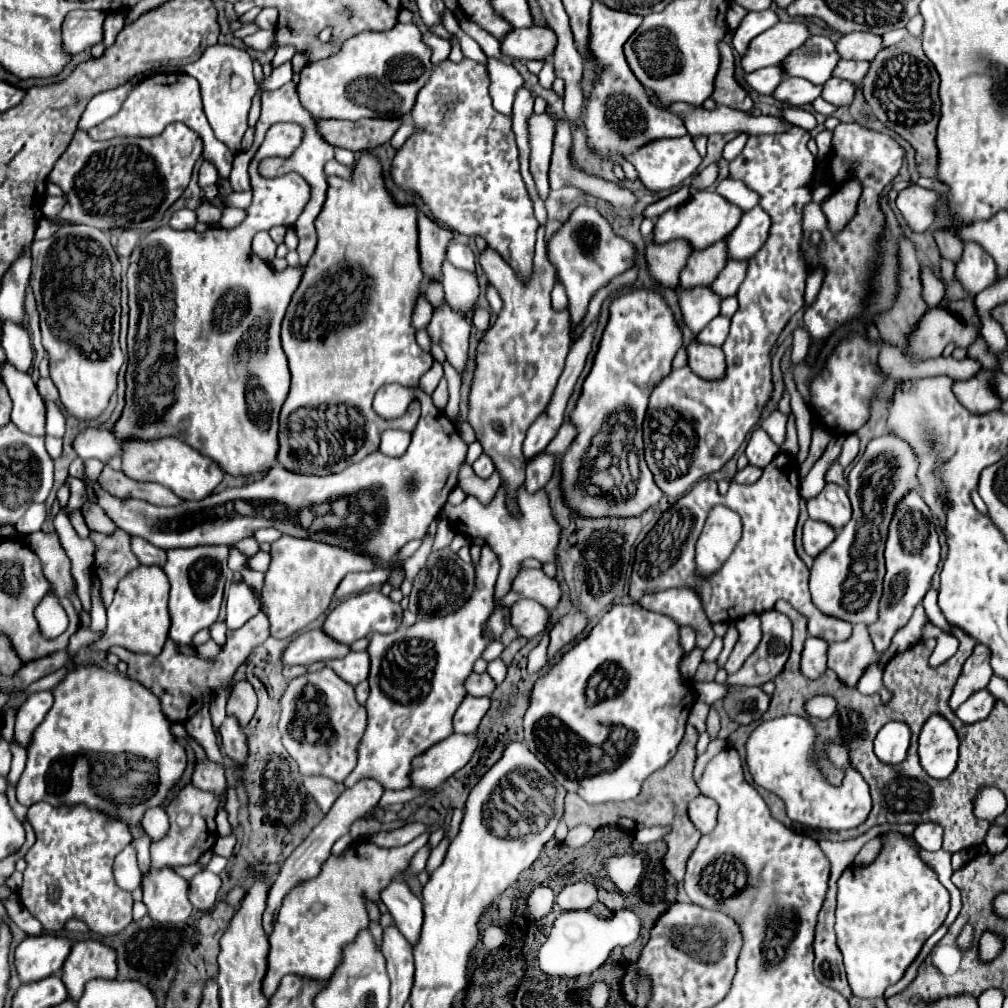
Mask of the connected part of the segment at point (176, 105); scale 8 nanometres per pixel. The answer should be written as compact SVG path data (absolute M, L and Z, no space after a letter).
M158 72L158 74L146 76L144 80L140 80L140 84L130 92L126 104L122 106L122 110L116 116L90 128L90 138L92 140L110 140L116 136L156 136L172 122L184 122L202 138L204 160L208 160L210 164L216 166L220 180L228 180L234 156L226 148L226 144L218 142L218 138L214 136L214 130L210 128L210 124L206 120L206 114L202 112L202 94L198 92L198 80L186 76L184 72Z

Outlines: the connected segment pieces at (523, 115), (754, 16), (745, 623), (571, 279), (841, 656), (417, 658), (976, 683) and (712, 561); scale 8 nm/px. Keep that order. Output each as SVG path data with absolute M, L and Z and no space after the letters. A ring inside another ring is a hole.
M520 88L516 92L516 100L514 100L514 130L516 130L516 142L518 142L518 150L520 150L520 172L522 178L526 182L530 200L534 202L538 198L532 174L528 172L528 154L530 154L530 146L528 146L528 130L526 130L526 120L532 114L532 104L534 98L530 94L530 90Z
M772 8L762 10L762 12L748 12L746 18L742 20L740 28L734 32L734 40L732 40L734 50L740 56L744 56L750 40L754 40L758 34L762 34L764 30L772 28L778 22L780 22L780 18L778 18L778 14Z
M746 616L742 620L736 622L738 630L740 630L740 640L738 644L734 646L728 662L724 664L724 670L728 674L734 674L742 668L742 664L746 662L746 658L756 650L760 638L762 638L762 632L760 632L760 618L758 616Z
M578 206L572 212L570 220L558 230L558 234L548 244L548 260L558 270L558 278L568 292L572 328L584 318L590 296L598 288L610 284L612 278L630 270L634 266L634 258L636 258L634 244L630 244L622 236L616 236L606 218L600 212L596 212L596 208Z
M864 624L854 626L850 640L828 646L828 668L834 670L838 678L848 686L856 686L864 668L868 668L874 660L876 652Z
M482 546L482 556L476 566L476 590L468 604L464 604L460 610L448 616L438 616L432 620L418 620L412 626L398 626L396 632L390 634L374 634L370 636L370 644L366 652L370 654L370 696L366 700L366 712L368 712L368 728L362 736L362 742L358 746L358 764L350 772L350 776L344 780L346 788L352 788L358 784L358 780L378 780L384 790L404 790L412 786L410 780L410 768L412 760L426 752L430 746L438 744L440 740L454 734L452 718L458 710L458 704L468 696L464 682L466 676L470 676L474 662L480 658L484 648L490 644L490 640L482 638L484 622L494 610L494 584L500 572L498 556L490 546ZM386 650L396 650L394 658L386 660Z
M976 644L974 652L970 654L970 658L964 662L962 674L952 690L950 696L950 708L956 712L960 704L964 704L974 692L986 688L988 680L992 676L992 668L990 668L990 650L982 644Z
M725 506L714 507L696 542L696 572L712 576L728 559L741 535L740 516Z

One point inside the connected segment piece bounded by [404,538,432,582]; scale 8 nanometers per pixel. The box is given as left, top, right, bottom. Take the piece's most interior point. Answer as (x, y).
(414, 565)

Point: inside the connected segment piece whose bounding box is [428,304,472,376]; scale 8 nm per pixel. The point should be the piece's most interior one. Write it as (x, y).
(451, 330)

